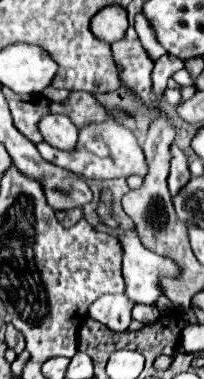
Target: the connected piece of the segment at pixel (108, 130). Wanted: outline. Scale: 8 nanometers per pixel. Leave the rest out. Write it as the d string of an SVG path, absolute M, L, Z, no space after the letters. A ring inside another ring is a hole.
M108 116L104 122L90 122L82 126L78 130L78 142L74 150L58 150L58 148L46 146L46 142L40 142L36 148L44 160L84 178L120 178L120 176L128 178L132 174L145 176L148 172L138 138L128 126L120 122L118 116Z

